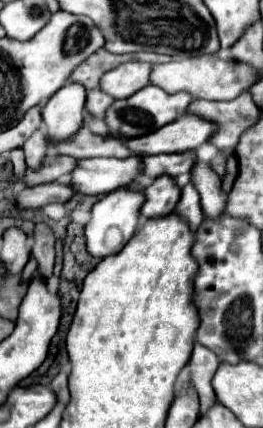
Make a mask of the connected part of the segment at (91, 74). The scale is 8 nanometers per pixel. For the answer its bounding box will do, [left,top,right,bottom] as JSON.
[68,48,172,90]

